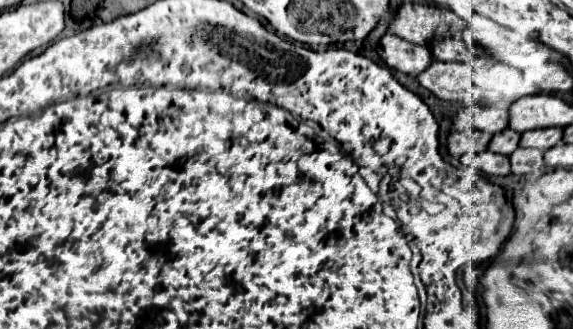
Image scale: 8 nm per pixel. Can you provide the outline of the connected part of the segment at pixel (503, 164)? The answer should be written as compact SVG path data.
M482 151L474 159L474 167L486 175L510 175L510 161L506 155Z

